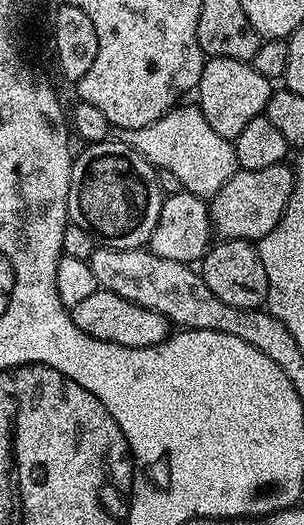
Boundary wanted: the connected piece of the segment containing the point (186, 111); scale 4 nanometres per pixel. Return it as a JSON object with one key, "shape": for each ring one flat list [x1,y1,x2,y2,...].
{"shape":[[193,104,185,105,174,107,159,120,144,128,129,129,114,126,110,129,110,137,139,152,155,168,170,169,178,177,182,189,209,200,217,194,231,175,237,173,239,169,237,157,232,141,219,136,211,128,200,107]]}

